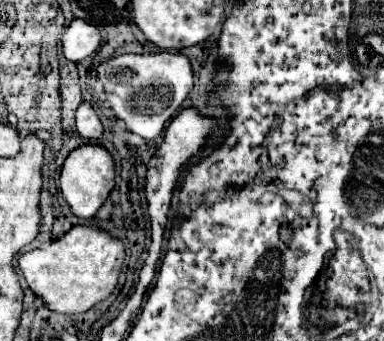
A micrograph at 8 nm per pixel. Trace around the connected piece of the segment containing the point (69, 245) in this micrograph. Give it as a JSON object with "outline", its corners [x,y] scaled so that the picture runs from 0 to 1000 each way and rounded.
{"outline":[[[193,660],[161,701],[141,701],[115,730],[83,730],[47,760],[73,842],[151,918],[219,918],[271,883],[307,830],[328,760],[323,713],[240,660]]]}

